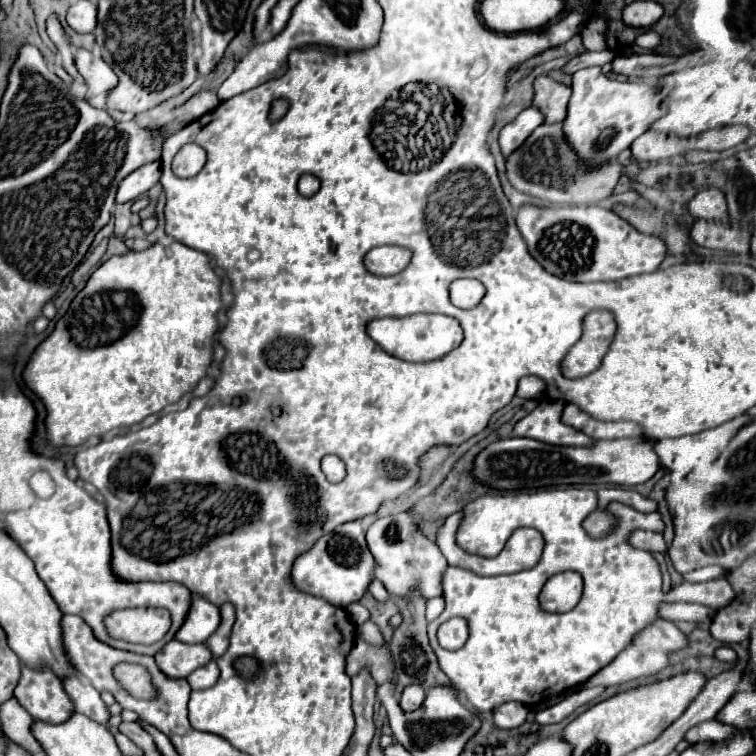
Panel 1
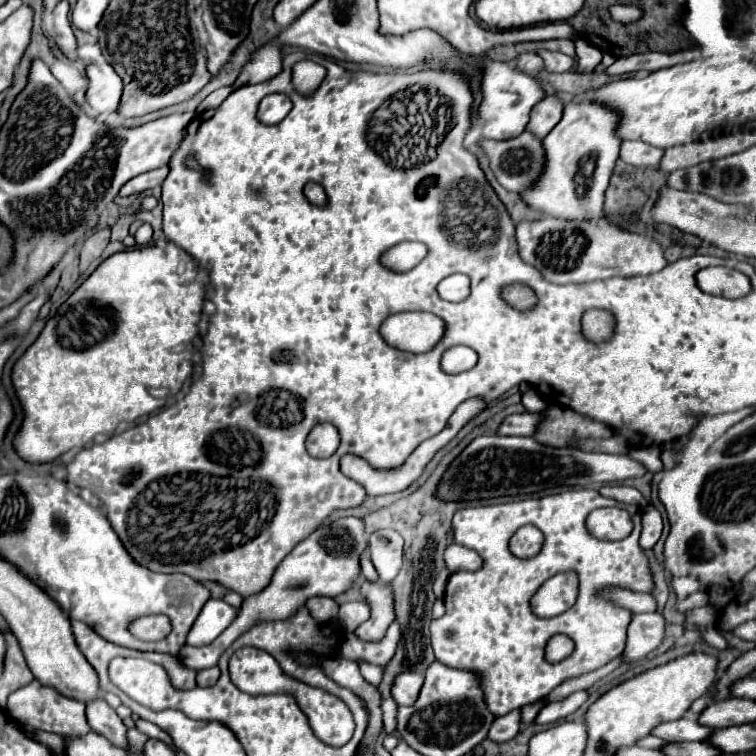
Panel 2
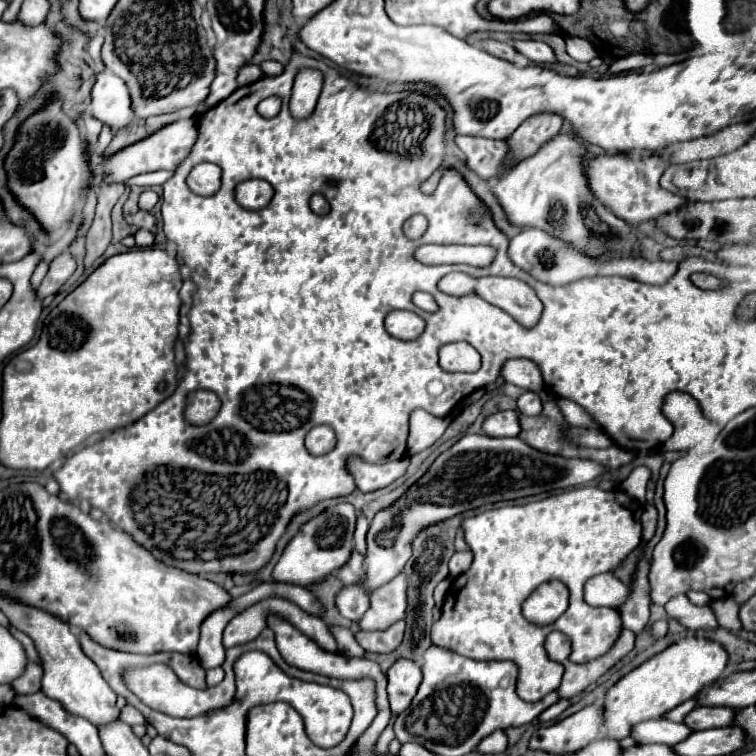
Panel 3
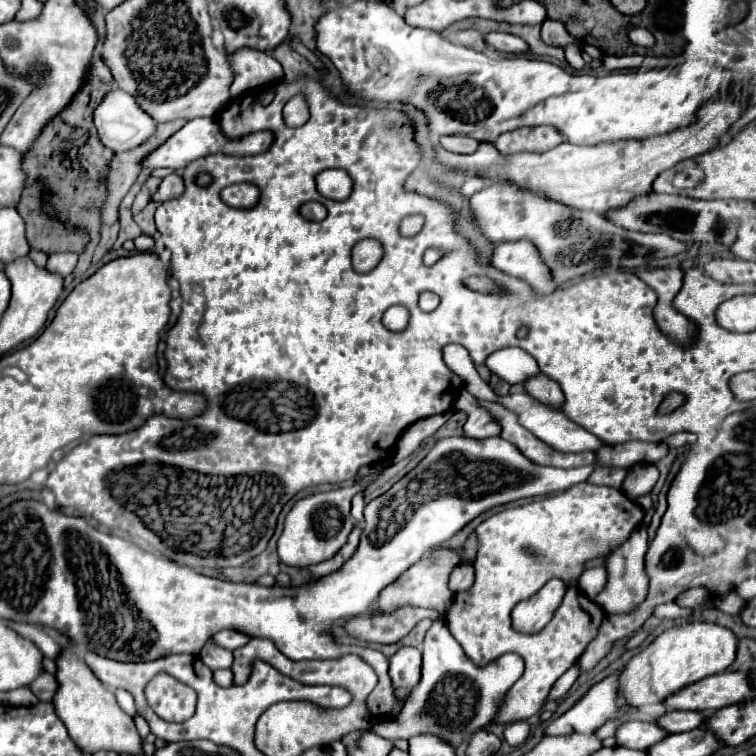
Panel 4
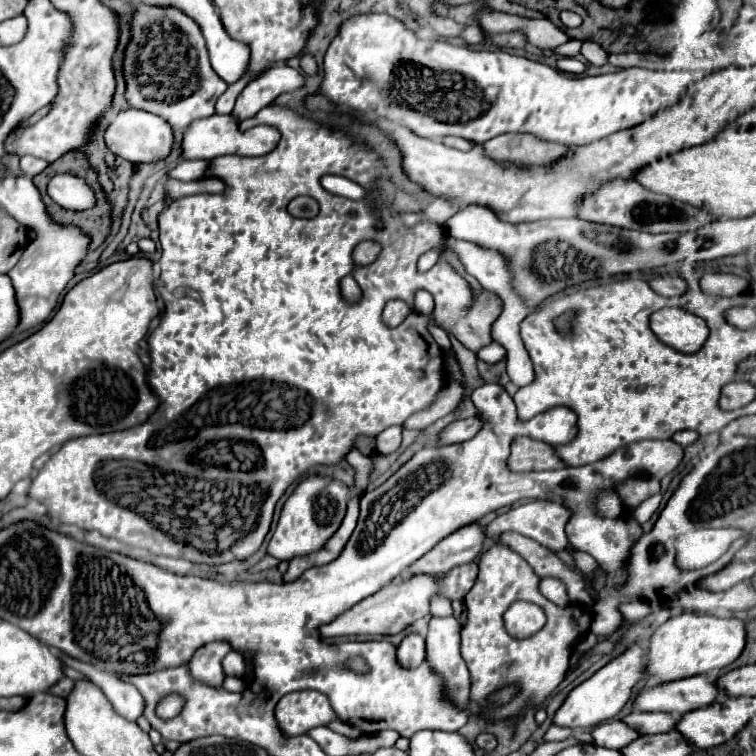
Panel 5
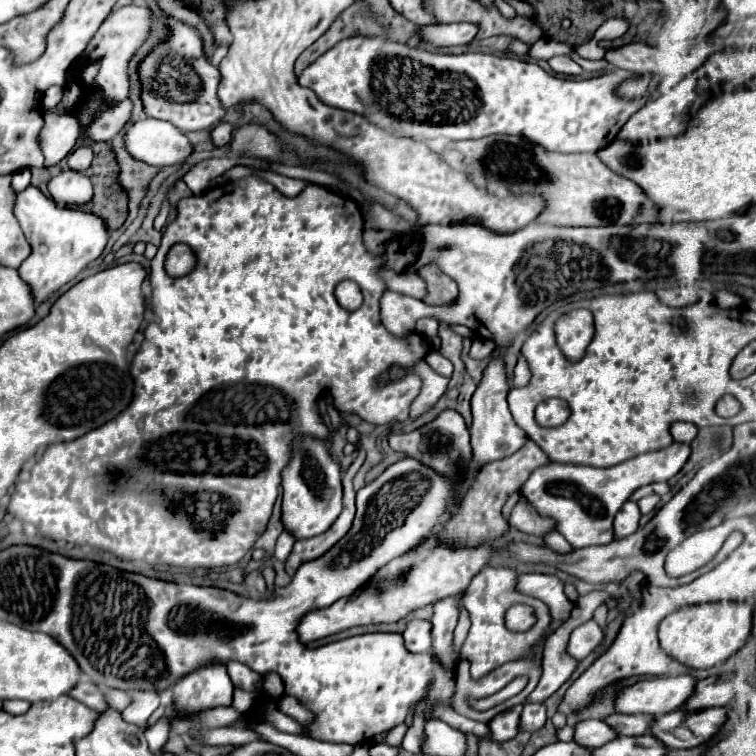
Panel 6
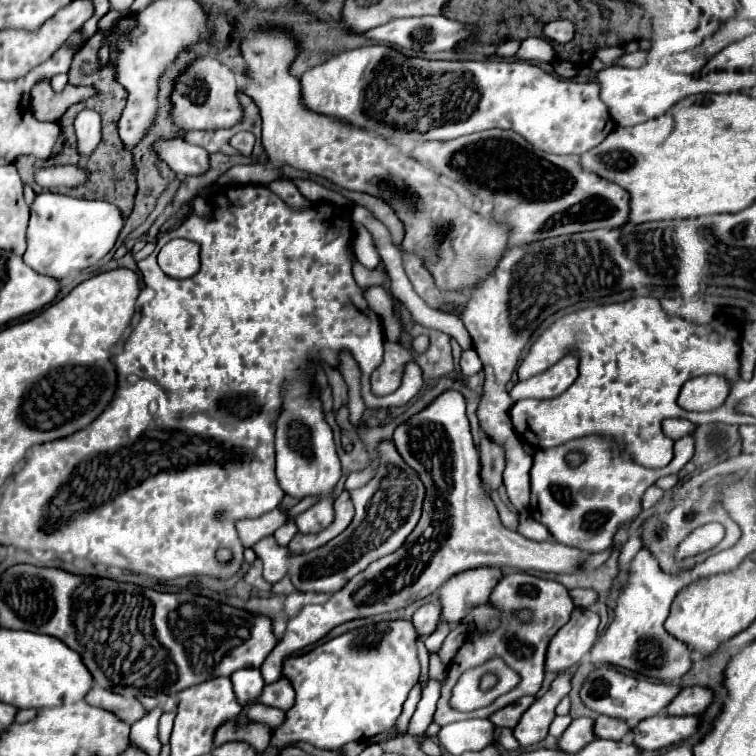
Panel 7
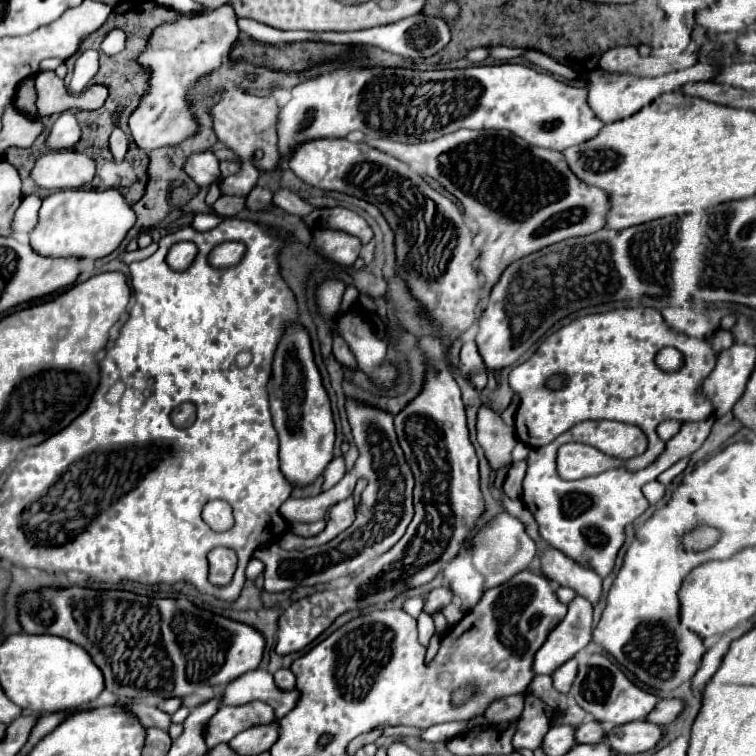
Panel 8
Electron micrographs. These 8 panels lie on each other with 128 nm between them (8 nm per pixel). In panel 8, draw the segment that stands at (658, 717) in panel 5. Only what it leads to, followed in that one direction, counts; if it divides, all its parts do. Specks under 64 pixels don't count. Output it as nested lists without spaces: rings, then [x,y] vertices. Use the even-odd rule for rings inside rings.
[[[592,720],[586,724],[580,724],[576,730],[576,740],[578,744],[594,744],[594,742],[604,742],[602,736],[606,736],[606,730],[602,726],[602,722]]]

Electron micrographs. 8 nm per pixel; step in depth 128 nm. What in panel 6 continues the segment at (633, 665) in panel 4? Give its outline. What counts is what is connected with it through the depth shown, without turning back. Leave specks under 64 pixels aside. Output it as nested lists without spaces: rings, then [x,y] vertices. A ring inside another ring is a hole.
[[[714,602],[684,606],[666,616],[658,628],[658,642],[664,652],[692,670],[706,670],[718,662],[734,656],[746,642],[752,630],[752,604],[750,602]]]

